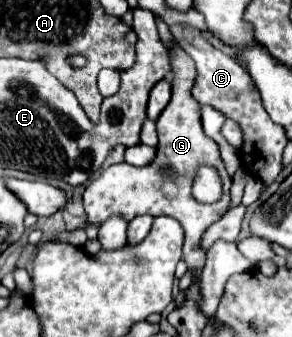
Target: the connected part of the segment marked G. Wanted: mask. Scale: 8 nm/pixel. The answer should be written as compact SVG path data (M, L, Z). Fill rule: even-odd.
M175 44L175 48L173 48L173 54L171 54L171 66L173 66L173 74L175 74L175 78L173 78L173 96L171 96L171 100L169 100L169 104L165 106L165 110L161 112L161 116L157 118L157 136L159 136L159 144L157 144L157 154L155 154L155 158L153 158L153 162L149 162L147 166L141 166L141 168L135 168L135 166L129 166L129 164L125 164L125 162L121 162L121 164L113 164L113 166L109 166L109 168L107 168L107 170L105 170L105 172L103 172L103 174L101 174L101 176L97 178L97 180L93 180L93 182L91 182L89 186L87 186L87 190L85 190L85 194L83 194L83 200L85 200L85 212L87 212L87 222L89 222L89 224L83 224L81 225L80 228L84 229L87 225L90 225L90 224L101 224L103 220L107 220L107 216L109 216L109 214L115 214L115 212L119 212L119 214L123 214L123 216L125 216L127 220L133 220L133 216L137 216L137 214L151 214L151 216L159 216L159 214L163 214L163 216L165 216L165 214L167 214L167 216L171 216L171 218L175 218L175 220L179 220L179 222L181 222L181 226L183 226L183 230L185 230L185 244L183 244L183 260L187 262L187 266L189 266L189 270L195 270L195 268L197 268L197 270L201 272L201 268L203 268L203 260L205 260L205 252L201 250L201 246L199 246L199 242L201 242L201 236L203 236L203 232L205 232L205 230L207 230L207 228L209 228L209 226L211 226L213 222L217 222L217 220L219 220L219 218L221 218L221 216L225 214L225 210L227 210L227 206L229 206L229 186L231 186L231 178L227 176L227 172L225 172L225 166L223 166L223 162L221 162L221 158L219 158L219 146L217 146L217 144L215 144L215 142L213 142L213 140L211 140L209 136L205 136L205 132L203 132L203 126L201 126L201 118L199 118L199 104L197 104L197 102L193 100L193 96L191 96L191 80L195 80L195 68L191 68L191 60L187 60L187 54L185 54L185 52L183 52L183 50L181 50L181 48L177 46L177 44ZM161 166L171 166L171 168L175 170L175 176L171 176L171 178L167 178L167 176L161 176L161 174L159 174L159 168L161 168ZM201 166L211 166L211 168L215 168L215 170L219 172L219 178L221 178L221 184L223 184L223 194L221 194L221 198L219 198L217 202L213 202L213 204L203 204L203 202L197 202L197 200L193 198L193 192L191 192L191 188L193 188L193 180L195 180L195 174L197 174L197 170L199 170Z

